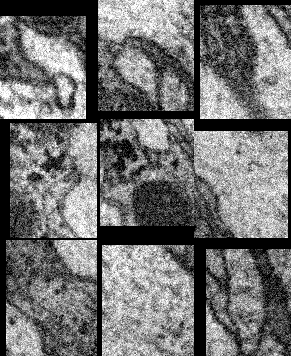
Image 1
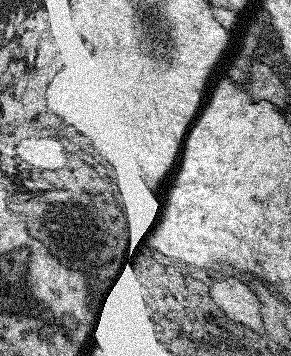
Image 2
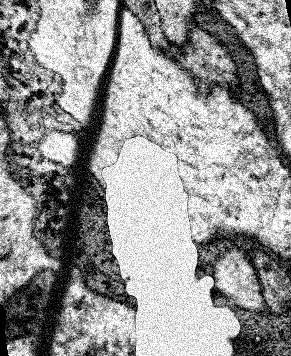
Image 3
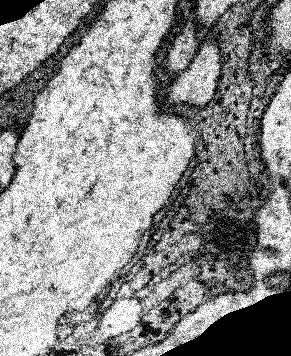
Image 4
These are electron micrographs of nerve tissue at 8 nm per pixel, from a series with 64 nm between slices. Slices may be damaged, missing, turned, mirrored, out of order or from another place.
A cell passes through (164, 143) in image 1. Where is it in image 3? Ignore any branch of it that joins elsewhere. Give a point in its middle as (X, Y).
(61, 147)

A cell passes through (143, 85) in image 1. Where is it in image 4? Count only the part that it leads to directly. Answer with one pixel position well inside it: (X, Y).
(195, 87)

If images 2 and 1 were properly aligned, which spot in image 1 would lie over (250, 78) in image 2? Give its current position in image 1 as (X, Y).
(254, 336)

